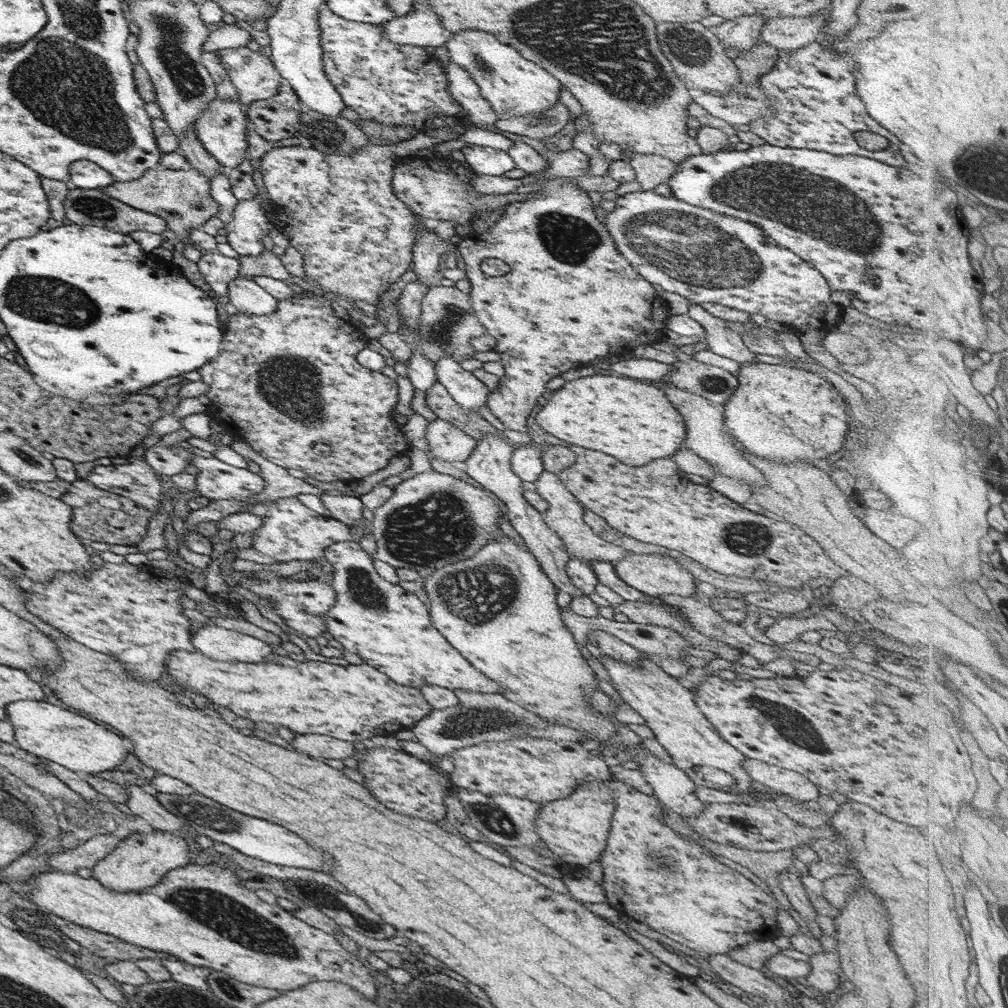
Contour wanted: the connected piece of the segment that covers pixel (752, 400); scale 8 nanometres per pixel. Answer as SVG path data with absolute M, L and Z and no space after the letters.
M741 364L737 389L723 405L725 430L750 453L775 464L825 458L843 447L849 429L844 402L828 380L784 364Z

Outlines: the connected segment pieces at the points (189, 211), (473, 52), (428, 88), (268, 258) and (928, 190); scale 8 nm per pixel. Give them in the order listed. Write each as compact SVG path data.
M184 167L179 170L151 168L146 170L138 179L127 182L115 182L101 187L100 191L107 196L131 206L155 214L165 221L166 228L174 232L179 239L173 245L172 258L169 261L189 281L191 285L205 292L207 297L215 297L216 294L205 284L203 276L199 274L196 263L186 262L183 256L184 247L189 244L186 238L188 228L200 228L207 219L215 216L218 206L209 196L209 178L197 172L194 168Z
M461 30L450 35L443 44L450 58L464 68L479 88L482 98L486 99L499 119L540 113L553 104L559 103L558 92L562 84L544 68L533 61L523 58L514 48L500 43L493 34L481 30Z
M325 4L316 10L316 21L323 72L339 93L344 106L354 110L361 120L411 127L419 132L451 127L467 118L461 106L446 91L447 79L441 65L423 47L393 44L384 37L382 25L339 18Z
M265 233L261 234L259 239L264 246L261 254L238 257L240 262L238 277L250 279L249 276L269 276L269 278L275 278L275 280L287 280L290 274L281 265L279 256L271 253L273 245L271 238Z
M770 144L752 146L746 150L733 150L709 154L701 153L687 157L678 164L677 170L665 182L669 185L671 196L681 199L683 202L708 208L709 210L750 222L760 228L769 238L772 238L780 247L790 250L804 261L810 262L811 266L818 270L826 280L829 288L845 292L850 299L850 306L881 322L894 324L906 328L906 335L922 337L924 339L940 338L945 341L953 350L973 352L983 349L988 343L989 326L985 322L985 314L981 310L981 298L983 298L982 276L977 275L977 270L973 270L971 260L969 260L969 231L970 228L965 224L963 212L957 206L957 196L951 196L951 190L941 190L941 182L927 180L921 174L921 168L894 167L885 163L865 158L861 155L846 154L832 155L825 151L809 150L802 148L781 148Z

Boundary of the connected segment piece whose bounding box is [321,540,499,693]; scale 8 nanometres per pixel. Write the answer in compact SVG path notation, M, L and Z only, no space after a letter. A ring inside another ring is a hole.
M349 540L331 543L322 550L321 557L331 564L334 572L329 585L335 598L324 617L326 631L347 652L359 656L396 685L416 689L421 685L437 685L480 693L499 691L496 682L473 668L435 630L422 596L406 592L379 577L371 565L373 554L367 555L359 543Z

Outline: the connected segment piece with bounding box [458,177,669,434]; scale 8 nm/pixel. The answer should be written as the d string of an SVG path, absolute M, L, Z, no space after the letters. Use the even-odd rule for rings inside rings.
M553 177L545 179L541 184L541 189L534 192L533 198L516 201L506 204L503 208L502 214L492 226L486 228L484 233L472 232L469 237L472 237L475 242L483 242L481 248L459 248L459 253L464 262L464 271L467 280L470 281L471 290L467 294L470 299L470 305L474 310L474 315L485 334L495 339L494 351L500 356L500 364L506 370L503 377L498 380L497 390L489 393L487 397L487 408L501 422L505 428L515 430L515 432L526 433L525 419L527 415L534 408L537 397L541 396L545 390L545 383L553 377L557 377L561 372L571 370L575 364L588 364L597 358L604 358L606 360L615 360L619 356L626 355L631 349L639 346L640 344L650 345L656 342L662 342L666 328L666 320L669 317L667 303L656 294L655 290L651 287L651 283L647 282L644 278L638 275L632 269L632 266L627 262L614 247L612 238L608 230L595 219L593 215L593 204L589 196L583 189L577 187L571 181L571 178ZM484 258L498 258L507 263L510 270L501 276L490 277L487 276L480 269L480 260Z

